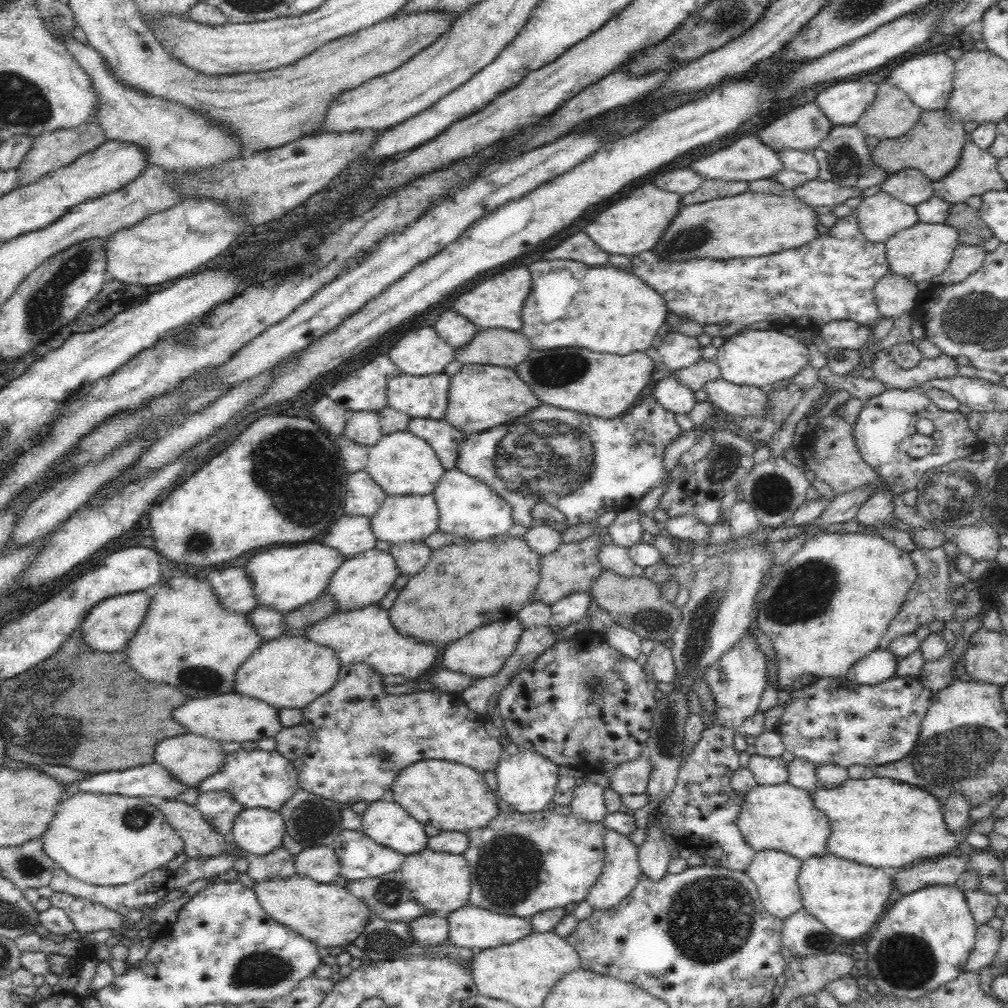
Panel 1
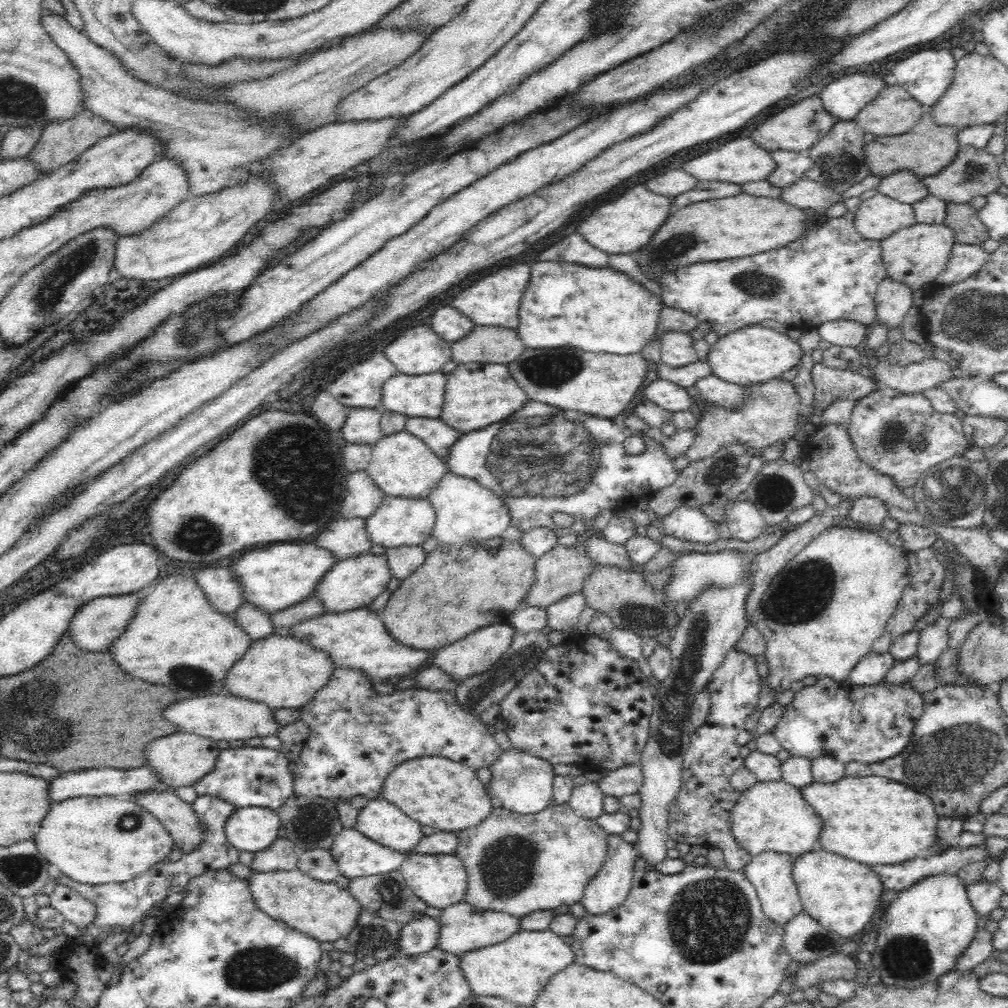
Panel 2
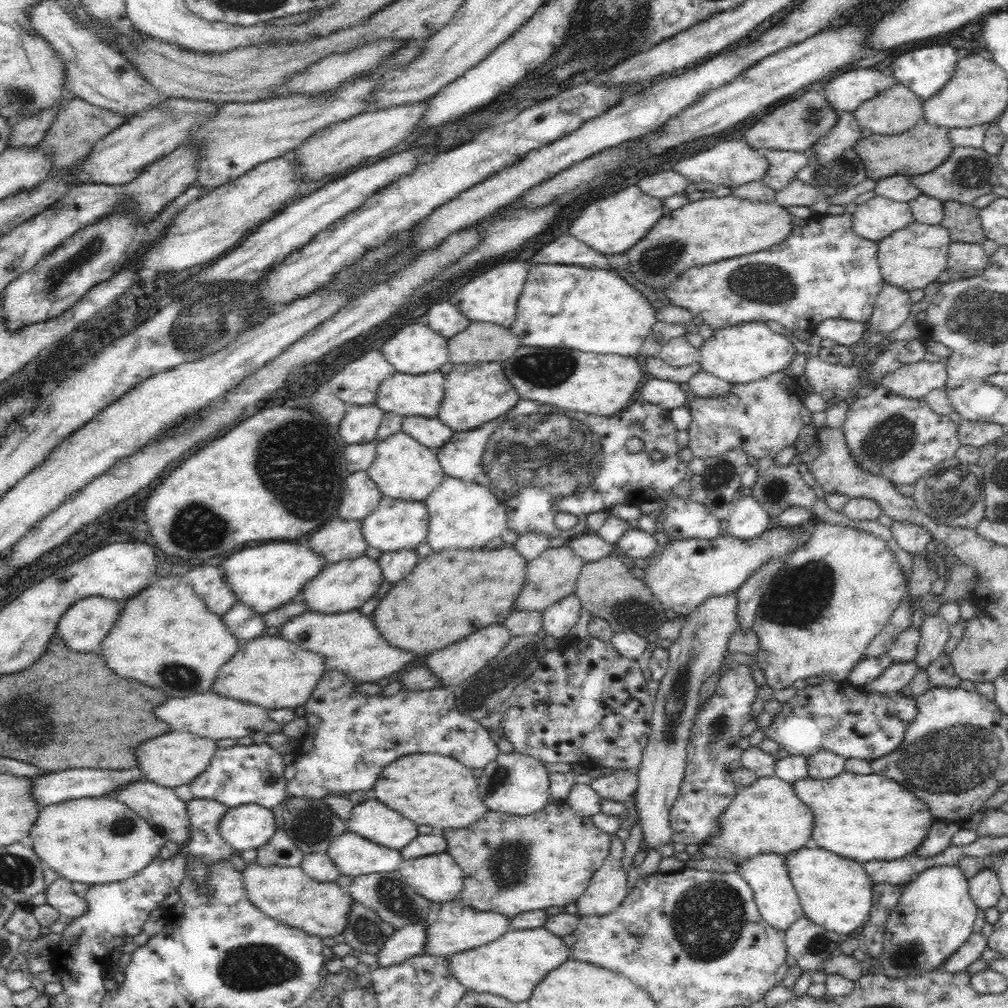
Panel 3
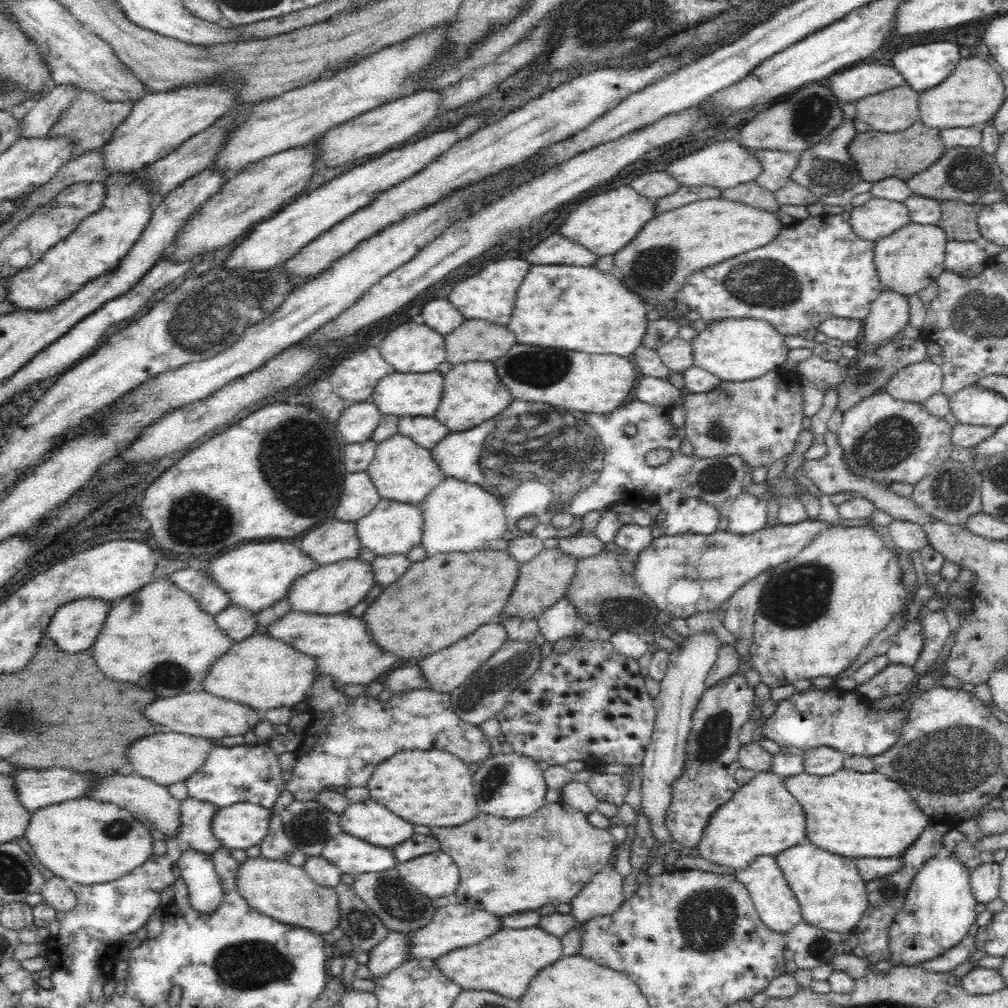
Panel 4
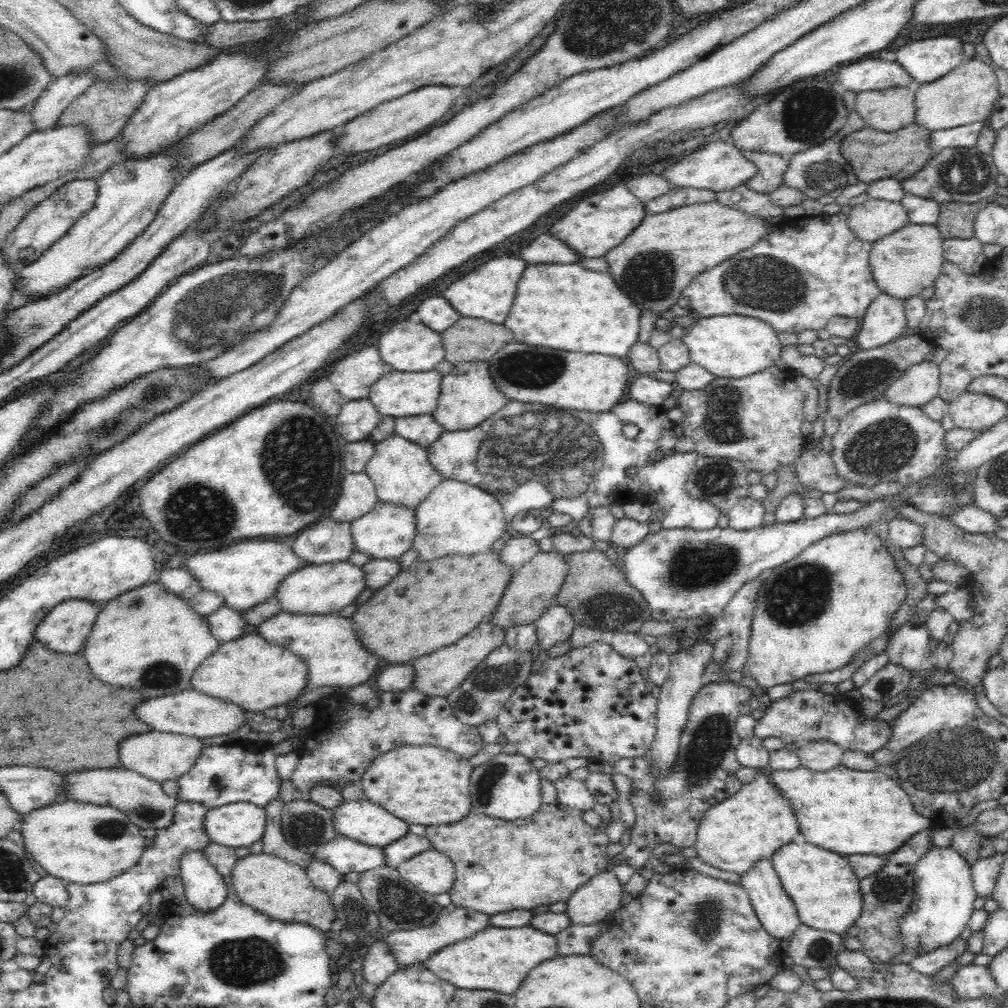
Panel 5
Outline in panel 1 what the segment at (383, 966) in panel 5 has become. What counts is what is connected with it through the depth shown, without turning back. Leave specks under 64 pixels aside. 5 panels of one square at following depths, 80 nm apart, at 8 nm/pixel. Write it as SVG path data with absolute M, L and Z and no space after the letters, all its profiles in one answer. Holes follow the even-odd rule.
M441 913L422 915L408 923L412 943L427 949L442 944L448 938L448 921Z

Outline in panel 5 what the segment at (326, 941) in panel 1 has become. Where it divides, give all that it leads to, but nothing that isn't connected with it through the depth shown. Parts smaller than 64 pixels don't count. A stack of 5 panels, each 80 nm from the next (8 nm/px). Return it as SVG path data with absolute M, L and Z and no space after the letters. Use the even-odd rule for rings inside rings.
M264 851L248 854L232 866L232 886L238 898L274 920L302 922L319 931L330 930L336 917L330 895L310 883L305 868Z

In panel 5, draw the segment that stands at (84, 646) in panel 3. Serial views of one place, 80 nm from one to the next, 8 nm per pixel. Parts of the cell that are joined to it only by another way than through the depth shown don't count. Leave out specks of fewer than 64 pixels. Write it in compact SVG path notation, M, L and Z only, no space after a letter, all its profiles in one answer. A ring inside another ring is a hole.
M64 600L56 604L36 626L34 639L57 653L76 653L92 631L101 603L87 600Z

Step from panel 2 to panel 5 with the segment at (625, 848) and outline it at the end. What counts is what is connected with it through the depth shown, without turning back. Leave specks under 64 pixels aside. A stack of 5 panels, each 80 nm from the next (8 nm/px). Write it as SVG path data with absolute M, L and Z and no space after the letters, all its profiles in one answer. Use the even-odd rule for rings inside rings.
M611 870L593 876L576 888L565 902L565 913L572 924L594 924L606 921L611 912L620 908L622 884Z

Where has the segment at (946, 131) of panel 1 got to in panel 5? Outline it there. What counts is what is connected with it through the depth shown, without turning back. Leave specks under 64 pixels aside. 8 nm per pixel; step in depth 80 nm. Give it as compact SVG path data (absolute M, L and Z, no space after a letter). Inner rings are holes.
M910 123L894 132L878 131L864 126L843 136L840 140L840 151L860 182L870 183L881 178L902 181L918 172L935 154L929 146L930 136L930 130L916 123Z

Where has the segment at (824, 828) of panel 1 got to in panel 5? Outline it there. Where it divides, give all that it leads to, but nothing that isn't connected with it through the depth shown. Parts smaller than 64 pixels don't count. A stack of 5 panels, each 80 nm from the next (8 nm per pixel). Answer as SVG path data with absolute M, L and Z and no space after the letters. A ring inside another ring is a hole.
M762 770L752 782L743 784L734 795L722 800L716 806L708 808L700 826L698 826L694 846L696 847L697 857L702 862L706 862L714 868L732 871L742 876L759 860L770 859L776 848L780 848L780 846L798 838L798 823L790 803L780 795L780 791L776 791L776 787L772 786L772 781L768 777L768 770Z

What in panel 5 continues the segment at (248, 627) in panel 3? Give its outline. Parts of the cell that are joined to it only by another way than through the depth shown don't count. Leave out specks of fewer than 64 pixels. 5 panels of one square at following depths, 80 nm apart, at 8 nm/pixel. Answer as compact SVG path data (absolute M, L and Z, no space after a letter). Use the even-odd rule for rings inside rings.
M222 605L206 618L210 633L221 643L236 640L244 635L244 627L247 623L241 616L241 611Z

